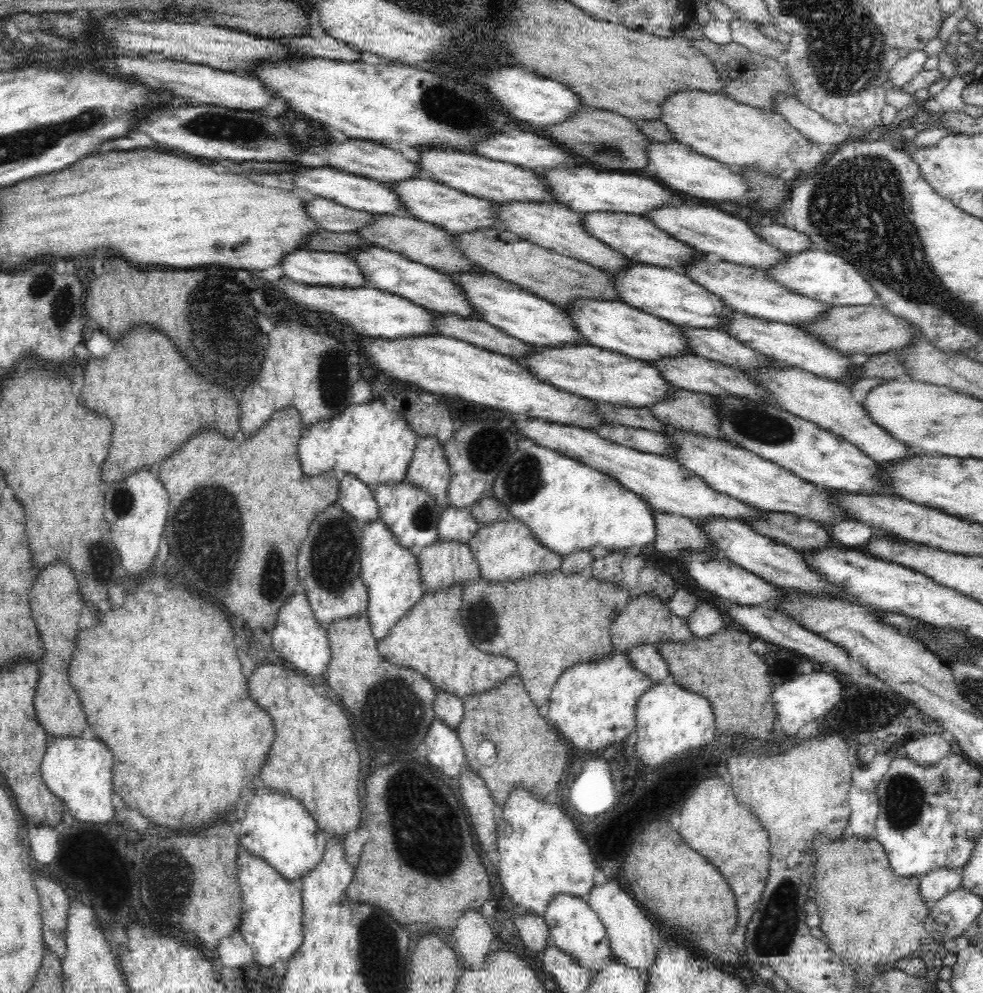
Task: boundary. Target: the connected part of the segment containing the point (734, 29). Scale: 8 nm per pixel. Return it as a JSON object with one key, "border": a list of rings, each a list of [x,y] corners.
{"border":[[[745,20],[731,22],[730,27],[734,42],[764,57],[774,57],[780,62],[786,62],[788,44],[781,43],[778,39],[762,36],[756,27]]]}

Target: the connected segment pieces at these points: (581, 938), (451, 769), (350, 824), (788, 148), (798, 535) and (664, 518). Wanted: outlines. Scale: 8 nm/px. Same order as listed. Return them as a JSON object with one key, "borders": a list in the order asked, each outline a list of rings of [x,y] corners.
{"borders":[[[[558,893],[548,903],[544,917],[549,928],[549,940],[556,945],[556,948],[575,958],[579,965],[588,971],[602,968],[610,957],[614,957],[606,927],[587,901],[571,894]]],[[[435,718],[425,738],[426,760],[430,762],[428,766],[448,778],[459,780],[465,768],[465,760],[457,731]]],[[[276,664],[258,666],[254,674],[248,678],[248,690],[252,700],[256,700],[256,704],[271,716],[276,730],[276,740],[272,748],[269,748],[260,774],[264,786],[277,788],[280,792],[286,792],[288,796],[294,796],[299,800],[326,836],[338,837],[343,841],[348,833],[358,832],[362,826],[362,809],[358,795],[360,758],[348,716],[342,712],[342,708],[336,706],[332,700],[322,698],[322,694],[318,696],[317,690],[308,684],[304,676],[298,676],[296,672],[290,672],[288,668]]],[[[680,91],[668,98],[666,102],[668,104],[662,104],[662,121],[673,135],[672,139],[675,142],[686,143],[694,152],[727,166],[754,167],[768,174],[780,174],[788,168],[794,168],[794,172],[800,174],[800,172],[814,171],[822,163],[820,146],[812,146],[811,142],[806,142],[807,138],[797,132],[782,115],[774,110],[751,107],[716,92]]],[[[762,511],[758,518],[752,518],[748,524],[758,534],[769,537],[778,544],[792,547],[795,551],[810,550],[810,548],[822,548],[830,546],[834,542],[828,537],[828,532],[815,520],[801,518],[796,515],[788,515],[784,512]]],[[[651,508],[651,511],[655,517],[653,550],[670,555],[688,550],[714,551],[714,547],[708,543],[706,533],[702,533],[700,527],[692,520],[682,515],[666,515],[665,512],[655,508]]]]}

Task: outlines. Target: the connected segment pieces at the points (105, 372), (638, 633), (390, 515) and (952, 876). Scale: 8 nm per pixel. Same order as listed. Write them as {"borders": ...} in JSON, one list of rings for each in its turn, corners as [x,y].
{"borders":[[[[148,325],[134,326],[122,340],[112,344],[108,356],[92,356],[84,370],[84,388],[80,402],[100,416],[112,420],[112,446],[102,466],[102,480],[108,485],[123,481],[140,469],[149,469],[154,464],[161,464],[173,452],[176,452],[188,440],[188,436],[198,433],[200,428],[216,429],[226,436],[236,436],[240,418],[238,400],[232,398],[230,389],[224,389],[209,381],[202,373],[195,372],[190,364],[180,356],[176,346],[158,330]]],[[[644,593],[640,596],[632,598],[627,605],[613,620],[611,627],[611,641],[613,648],[622,650],[624,653],[629,653],[636,645],[658,645],[661,642],[685,642],[693,637],[690,629],[687,626],[686,620],[679,618],[670,613],[667,605],[659,597],[653,597],[651,594]]],[[[406,480],[395,485],[381,484],[374,488],[373,495],[379,508],[379,518],[391,529],[392,535],[404,548],[411,549],[417,554],[425,546],[436,542],[437,524],[441,512],[439,505],[426,490]]],[[[938,868],[938,870],[930,871],[928,874],[922,875],[922,878],[919,878],[920,896],[923,897],[929,911],[932,910],[941,897],[959,889],[961,876],[961,872]]]]}

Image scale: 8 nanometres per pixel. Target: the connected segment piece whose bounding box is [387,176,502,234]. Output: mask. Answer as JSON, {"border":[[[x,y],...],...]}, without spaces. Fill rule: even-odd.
{"border":[[[424,176],[406,178],[406,180],[400,180],[400,182],[388,182],[387,184],[388,187],[398,193],[399,200],[406,206],[406,214],[425,223],[436,225],[439,229],[444,229],[451,234],[502,228],[498,221],[498,209],[491,201],[486,199],[468,196],[455,188],[450,188],[448,185]]]}

